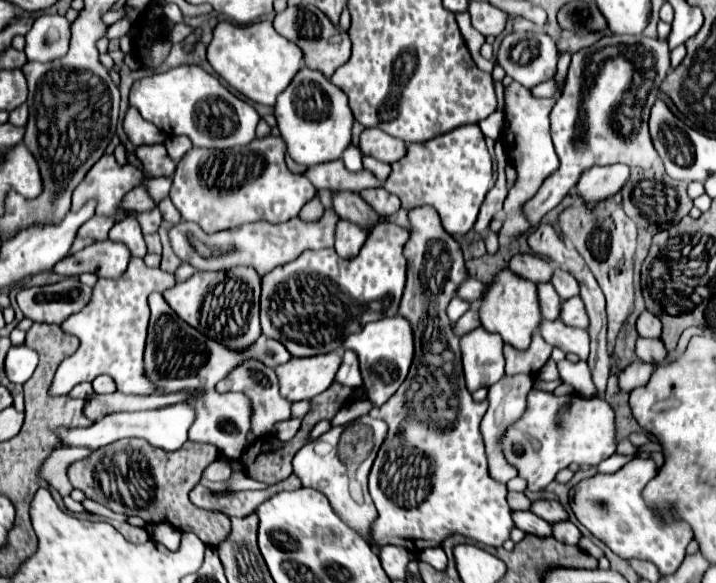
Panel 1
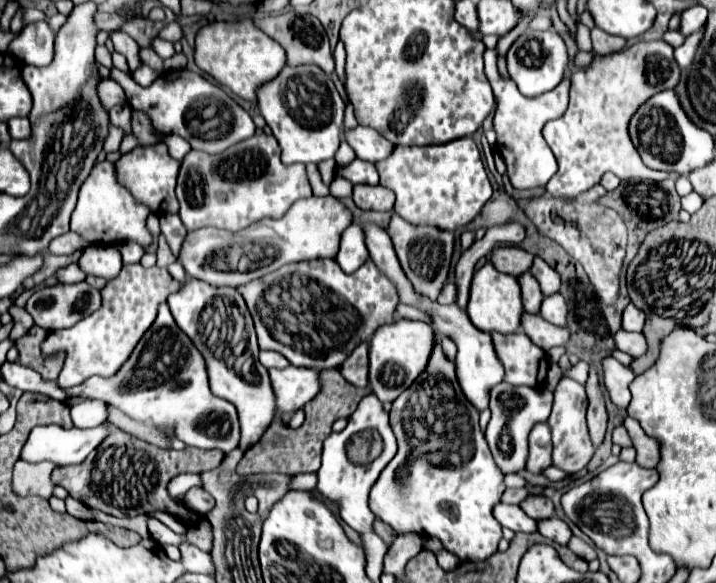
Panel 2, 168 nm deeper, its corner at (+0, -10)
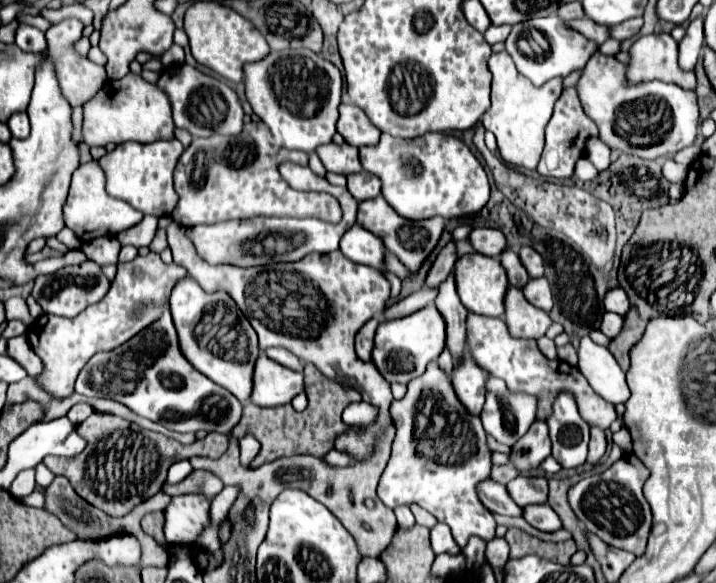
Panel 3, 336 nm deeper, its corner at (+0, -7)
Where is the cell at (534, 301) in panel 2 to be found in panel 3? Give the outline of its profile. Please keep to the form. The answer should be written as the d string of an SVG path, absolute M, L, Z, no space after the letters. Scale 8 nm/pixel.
M505 248L505 250L501 252L499 260L501 260L501 266L503 266L505 272L507 272L509 284L511 284L511 286L517 286L517 288L523 288L523 286L527 284L527 280L529 280L529 274L525 272L525 268L523 268L517 252Z

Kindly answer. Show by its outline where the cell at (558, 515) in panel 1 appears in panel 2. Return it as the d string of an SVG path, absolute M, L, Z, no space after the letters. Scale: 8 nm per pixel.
M529 495L529 499L525 499L525 503L521 503L521 509L535 521L551 519L555 515L551 499L547 499L543 495Z

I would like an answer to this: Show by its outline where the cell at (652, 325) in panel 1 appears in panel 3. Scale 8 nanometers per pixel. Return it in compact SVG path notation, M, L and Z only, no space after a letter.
M611 288L607 294L605 294L605 310L609 312L615 312L619 316L625 316L625 312L629 310L629 298L625 294L623 288Z

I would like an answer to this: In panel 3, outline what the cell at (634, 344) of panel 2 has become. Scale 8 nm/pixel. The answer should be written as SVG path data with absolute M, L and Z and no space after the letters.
M605 312L603 318L601 318L601 332L607 338L615 336L617 332L621 332L621 316L619 314L613 314L613 312Z

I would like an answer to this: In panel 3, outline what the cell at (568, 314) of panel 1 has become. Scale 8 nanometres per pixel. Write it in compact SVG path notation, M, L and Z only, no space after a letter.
M541 276L541 278L531 278L531 280L525 284L523 294L525 294L525 298L527 298L533 306L537 306L537 308L541 308L541 310L545 310L545 312L549 312L551 306L553 306L551 288L549 288L549 282L547 282L543 276Z

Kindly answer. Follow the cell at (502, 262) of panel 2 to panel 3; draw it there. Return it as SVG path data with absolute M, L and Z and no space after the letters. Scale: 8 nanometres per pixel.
M473 228L469 234L469 242L477 252L485 256L499 256L507 246L505 236L495 228Z

